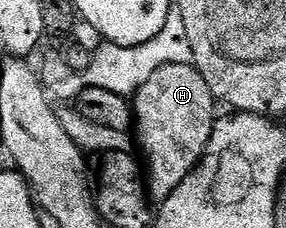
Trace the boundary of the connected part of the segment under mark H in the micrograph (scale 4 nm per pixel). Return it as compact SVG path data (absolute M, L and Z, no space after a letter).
M167 64L139 87L132 99L135 119L135 138L145 149L147 193L160 204L183 184L183 180L197 167L213 135L215 99L207 80L192 64Z

